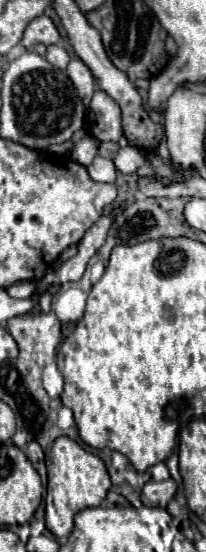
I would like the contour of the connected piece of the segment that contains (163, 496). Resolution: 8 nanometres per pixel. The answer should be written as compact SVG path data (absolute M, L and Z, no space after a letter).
M171 478L169 480L163 480L163 482L149 480L143 486L140 499L146 507L166 508L169 500L173 498L175 490L177 490L177 484Z

